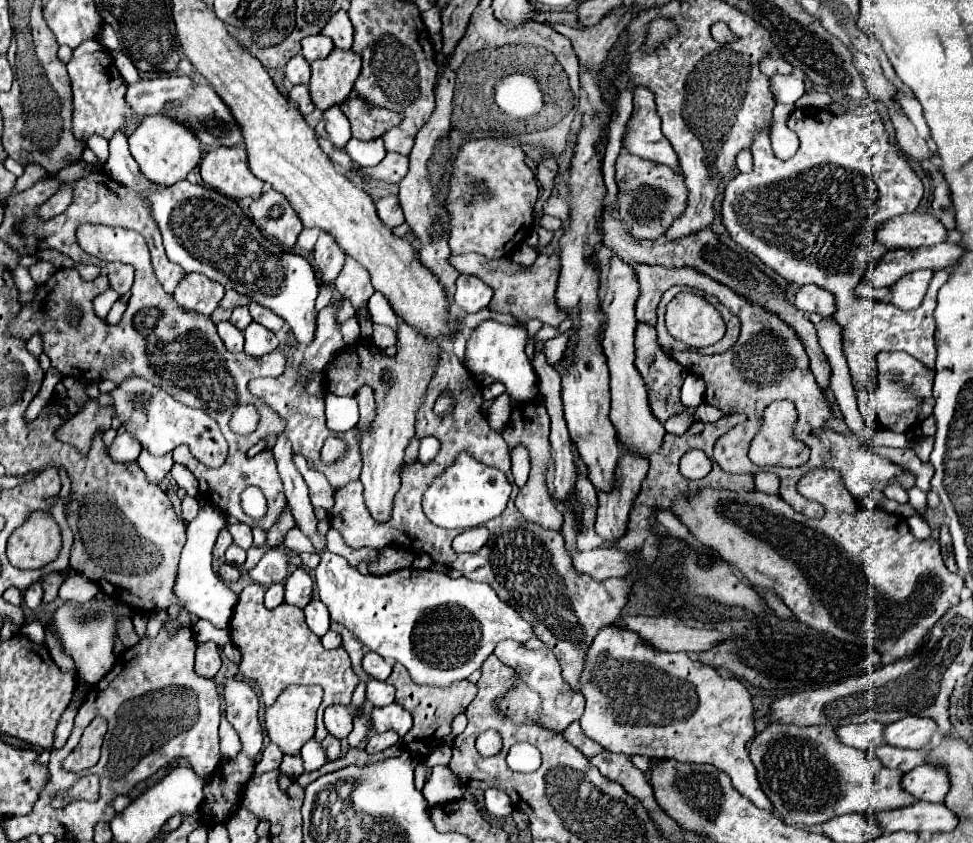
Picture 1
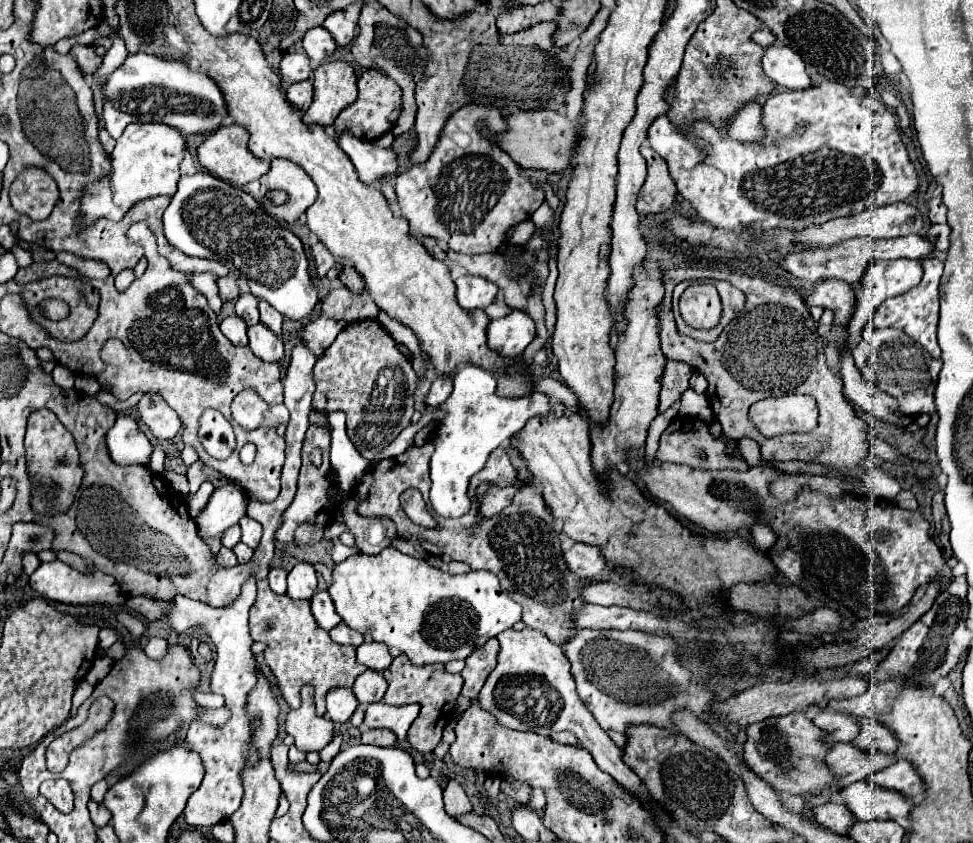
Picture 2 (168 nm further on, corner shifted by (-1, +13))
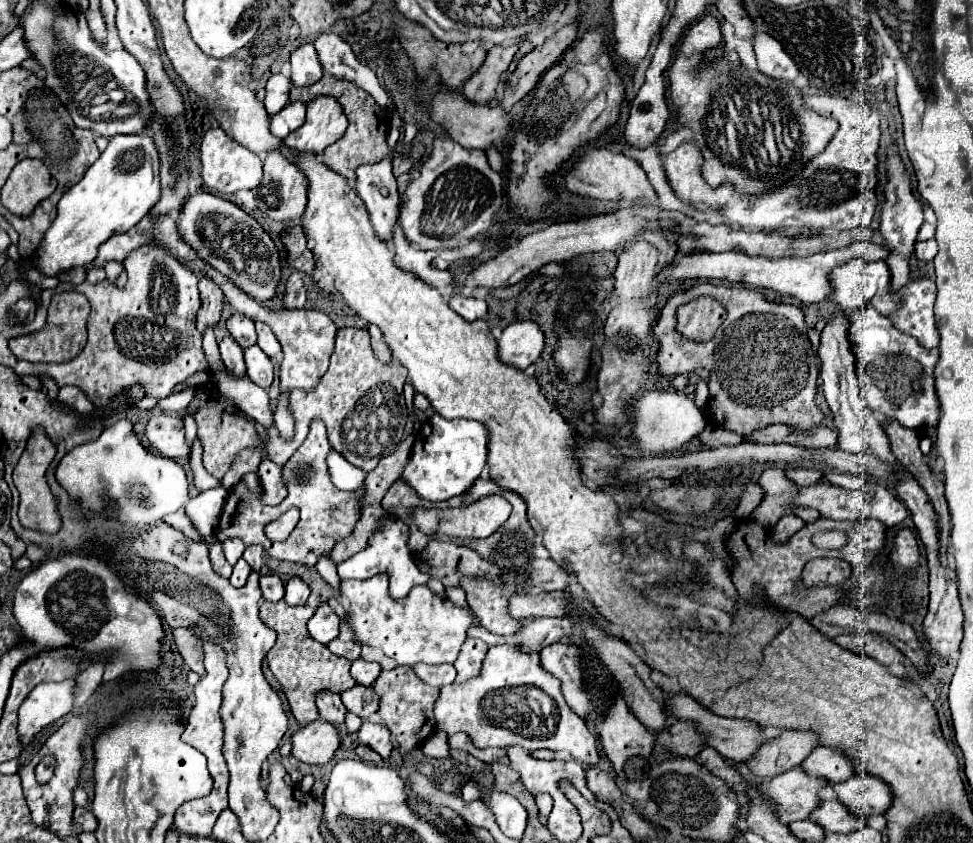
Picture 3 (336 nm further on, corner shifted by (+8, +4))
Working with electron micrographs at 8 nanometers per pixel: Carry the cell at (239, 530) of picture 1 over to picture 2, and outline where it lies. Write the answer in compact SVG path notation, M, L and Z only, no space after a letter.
M243 516L243 518L239 520L239 526L241 526L241 530L243 530L243 542L245 542L249 548L255 550L255 548L259 546L259 542L261 542L263 526L261 526L257 520L249 518L249 516Z

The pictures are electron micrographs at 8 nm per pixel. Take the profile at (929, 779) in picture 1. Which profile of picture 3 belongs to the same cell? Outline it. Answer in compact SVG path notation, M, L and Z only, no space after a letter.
M868 773L854 775L844 783L836 783L834 791L838 793L838 801L842 801L860 817L884 815L892 805L892 791L888 783Z

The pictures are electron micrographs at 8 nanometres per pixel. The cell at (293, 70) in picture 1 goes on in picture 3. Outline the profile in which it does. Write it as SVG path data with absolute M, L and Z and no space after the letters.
M276 73L276 75L272 75L268 79L266 97L264 97L264 105L266 105L268 115L278 113L288 103L290 89L292 89L292 81L286 75L282 75L282 73Z

